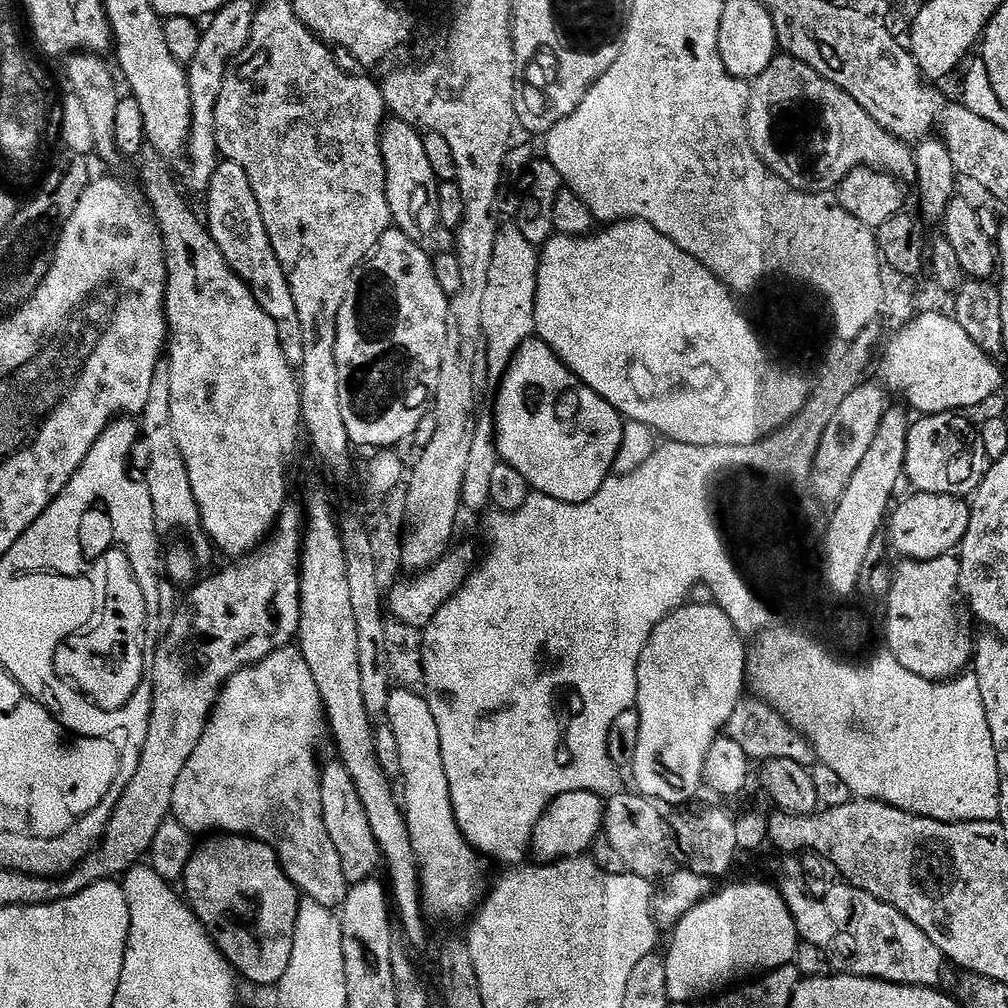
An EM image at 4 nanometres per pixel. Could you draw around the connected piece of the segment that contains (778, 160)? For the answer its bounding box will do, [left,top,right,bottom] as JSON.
[748,54,916,193]

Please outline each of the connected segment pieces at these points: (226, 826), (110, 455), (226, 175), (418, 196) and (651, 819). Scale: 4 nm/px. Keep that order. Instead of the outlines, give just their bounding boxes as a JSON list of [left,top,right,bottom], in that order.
[[172,645,350,910],[6,418,164,606],[206,160,304,366],[380,118,441,242],[602,791,670,881]]

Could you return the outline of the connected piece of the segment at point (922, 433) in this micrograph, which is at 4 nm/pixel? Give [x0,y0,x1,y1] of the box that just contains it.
[907,412,990,498]

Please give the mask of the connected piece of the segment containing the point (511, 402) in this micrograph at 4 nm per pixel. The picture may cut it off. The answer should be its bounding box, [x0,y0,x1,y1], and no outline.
[494,338,626,504]

